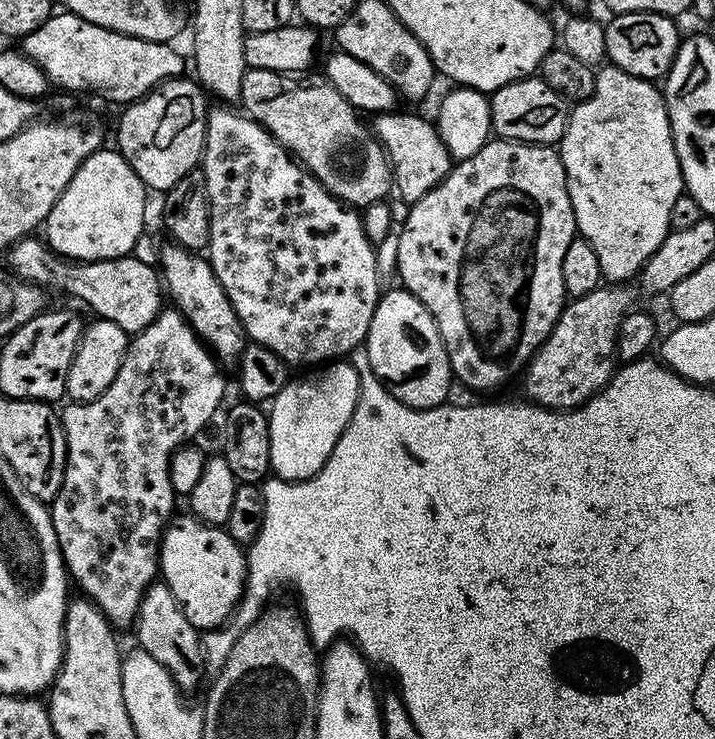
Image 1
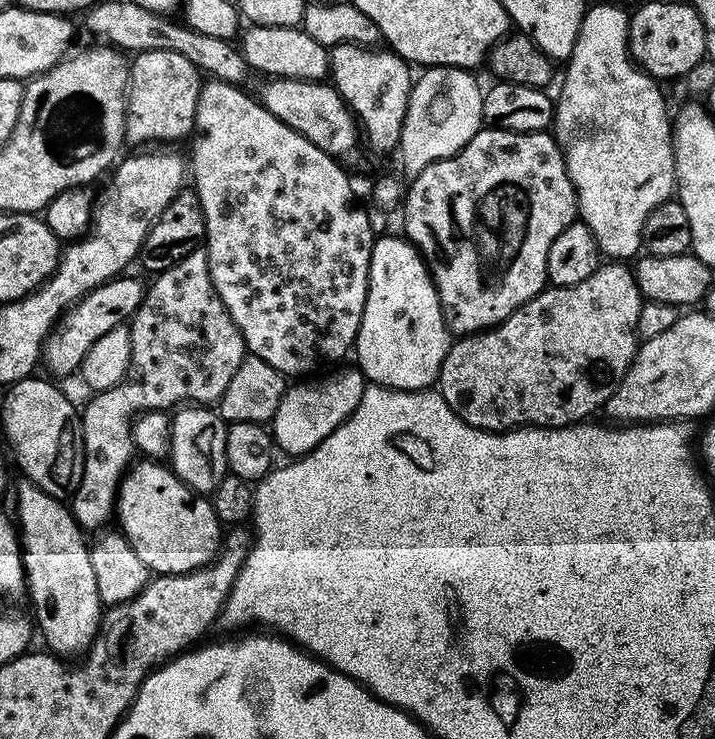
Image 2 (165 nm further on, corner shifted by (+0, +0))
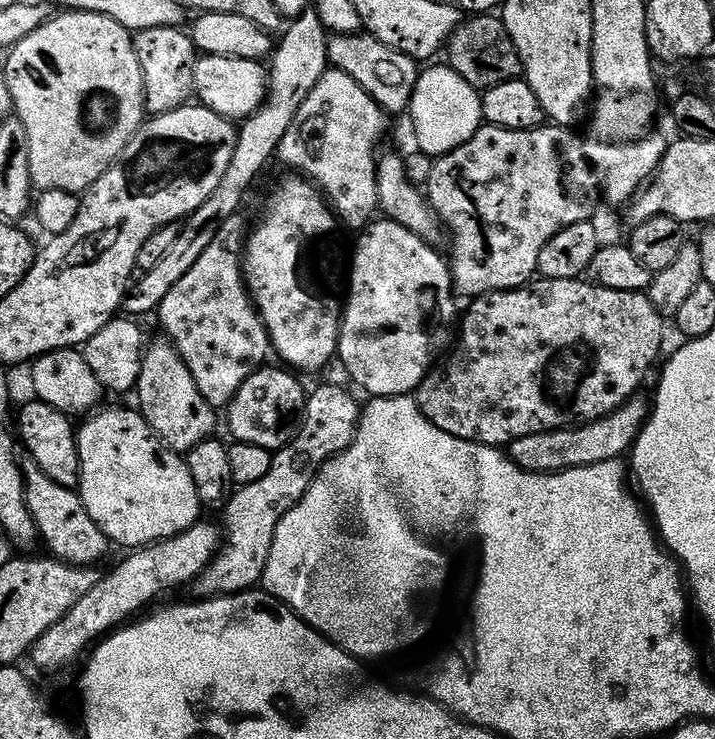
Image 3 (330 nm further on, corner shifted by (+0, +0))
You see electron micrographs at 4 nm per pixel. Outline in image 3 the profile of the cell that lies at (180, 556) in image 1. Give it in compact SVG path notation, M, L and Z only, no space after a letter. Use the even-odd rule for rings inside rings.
M100 406L91 414L85 415L81 424L76 428L76 449L80 459L80 482L78 491L80 500L86 506L86 514L94 518L94 522L108 537L113 545L125 544L125 549L135 550L145 544L152 544L156 540L165 540L174 534L178 534L195 524L202 516L202 505L198 494L194 490L194 478L190 478L187 459L181 453L175 452L173 448L168 448L156 436L156 431L145 422L144 417L140 415L135 407L132 408L104 408Z

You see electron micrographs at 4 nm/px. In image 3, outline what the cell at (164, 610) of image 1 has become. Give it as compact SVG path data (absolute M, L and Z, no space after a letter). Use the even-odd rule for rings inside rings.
M31 458L23 461L24 497L32 517L36 520L36 528L49 553L65 564L92 566L107 554L110 541L100 527L86 514L86 506L80 500L79 491L54 482L37 466Z

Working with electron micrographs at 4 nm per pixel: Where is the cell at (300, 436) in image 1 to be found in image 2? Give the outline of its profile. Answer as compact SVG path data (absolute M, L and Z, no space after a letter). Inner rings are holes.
M337 367L328 376L296 382L293 387L291 385L285 389L282 402L275 411L275 418L270 422L270 430L275 445L290 454L289 457L299 458L308 453L357 408L368 382L360 369L351 367Z

